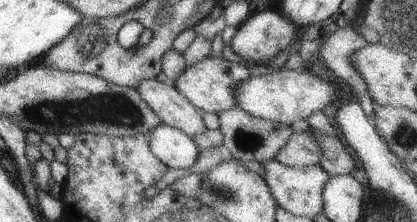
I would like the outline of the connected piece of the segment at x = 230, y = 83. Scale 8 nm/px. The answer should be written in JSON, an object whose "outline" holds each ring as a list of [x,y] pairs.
{"outline":[[[205,57],[203,60],[188,66],[181,76],[177,77],[173,86],[186,96],[193,106],[200,108],[203,112],[218,114],[219,111],[230,109],[236,106],[237,100],[234,97],[234,90],[239,84],[251,76],[247,66],[240,63],[230,62],[221,57]]]}

